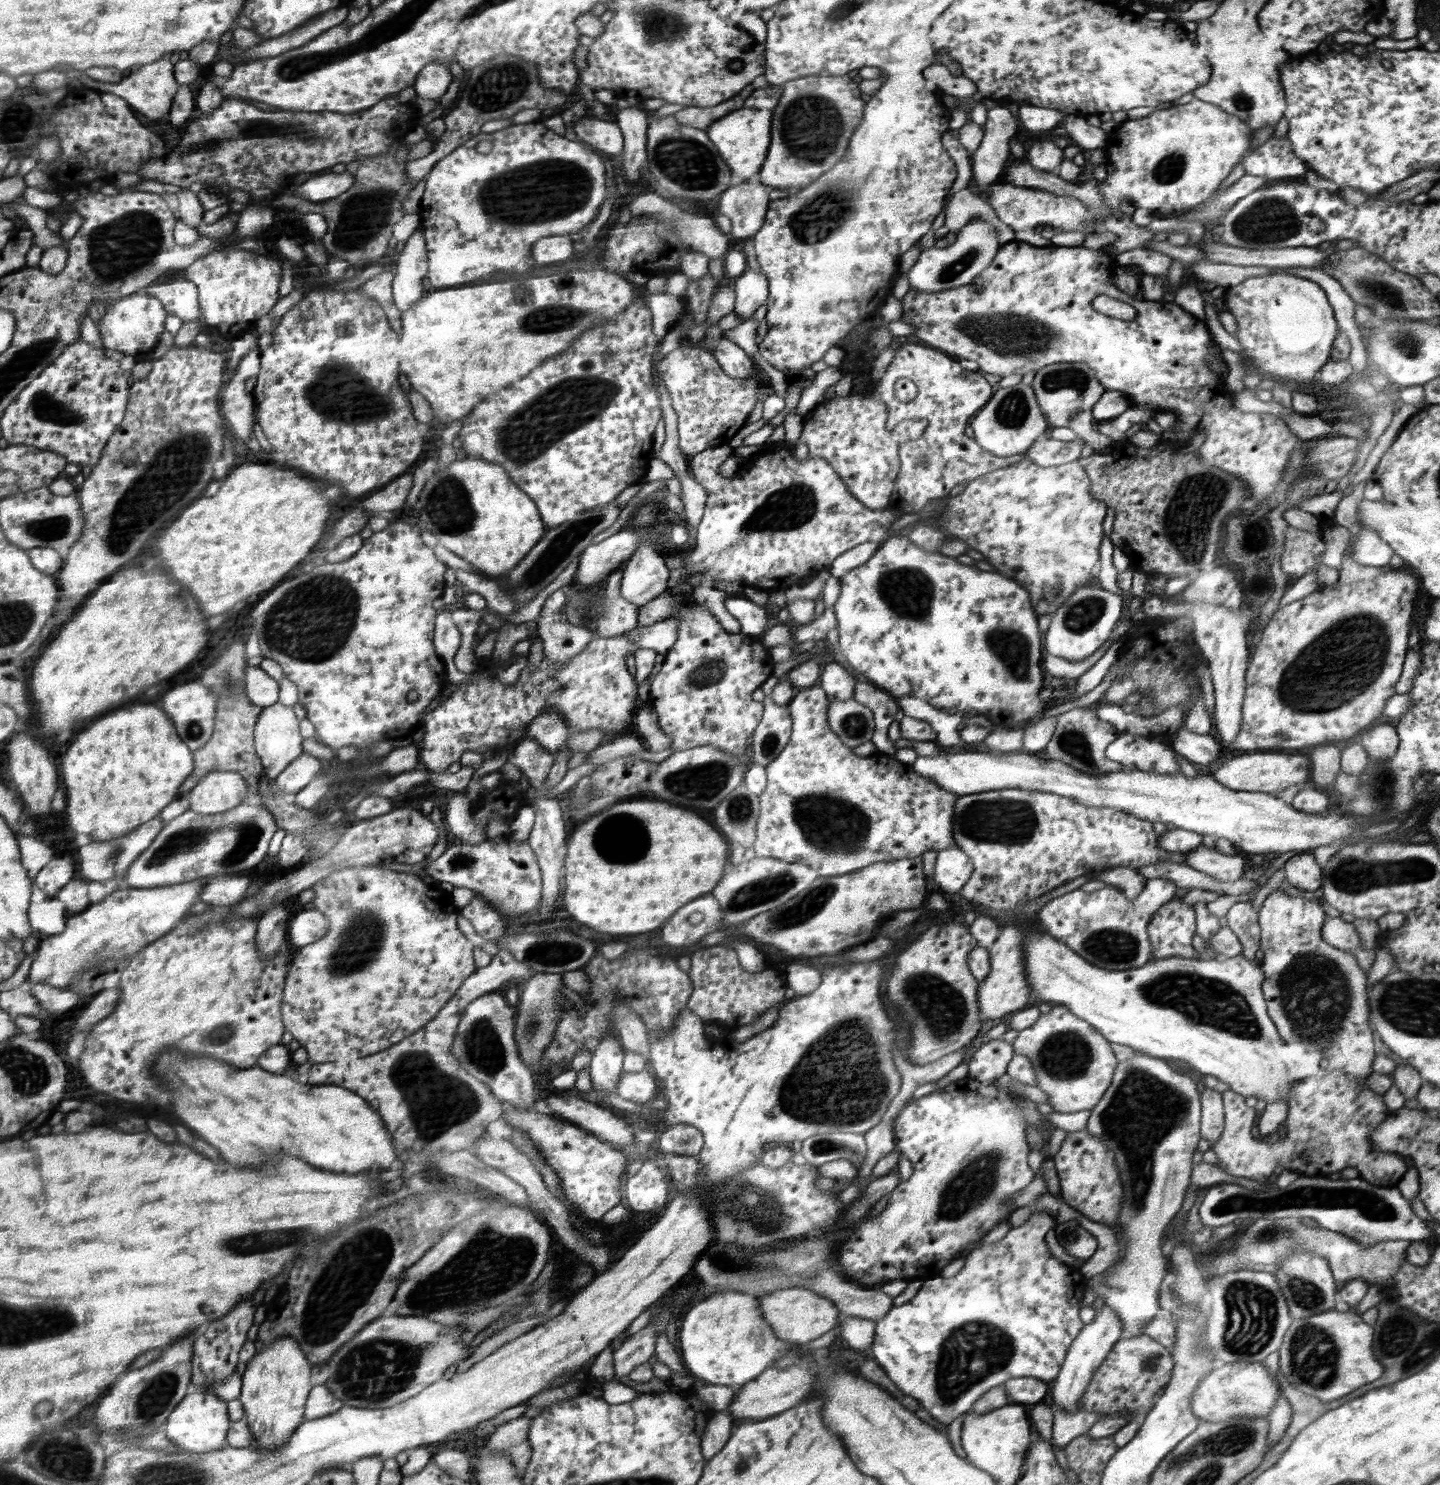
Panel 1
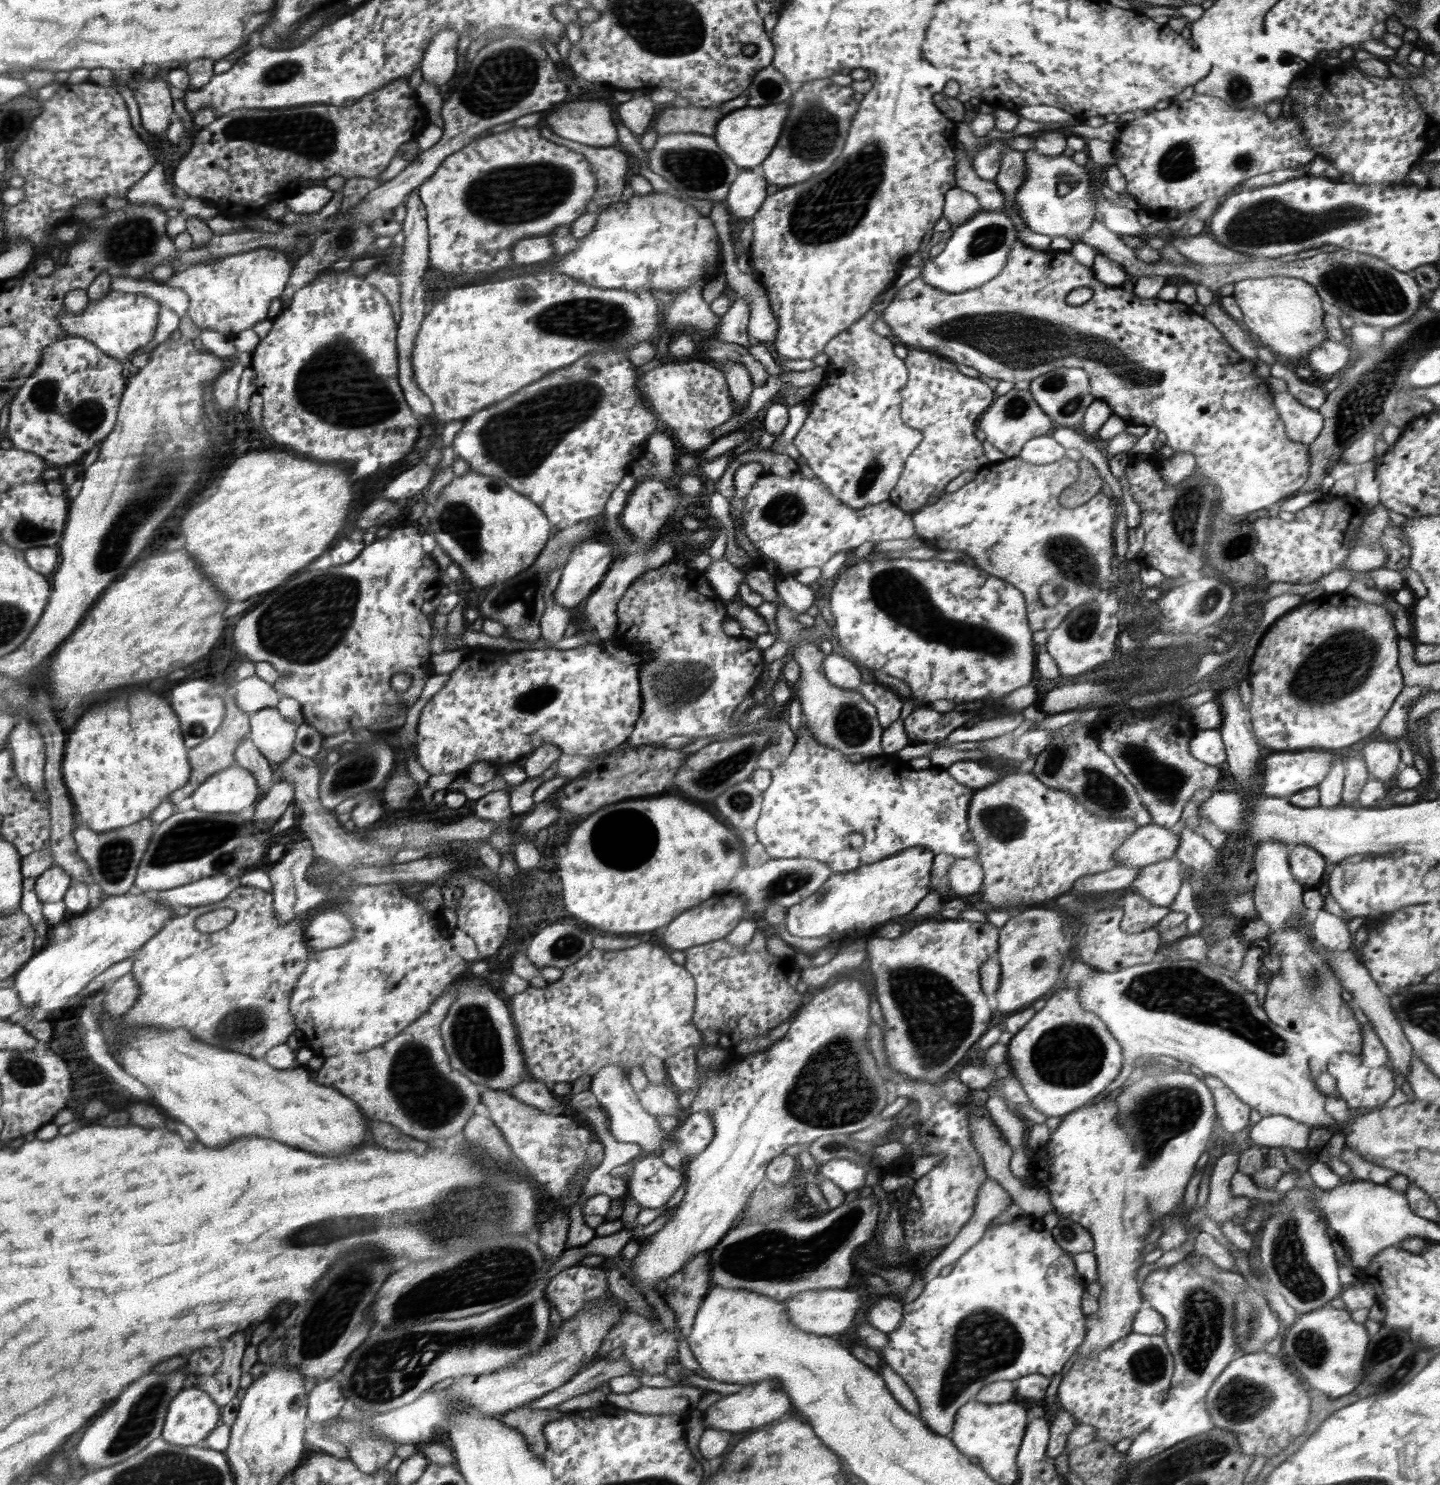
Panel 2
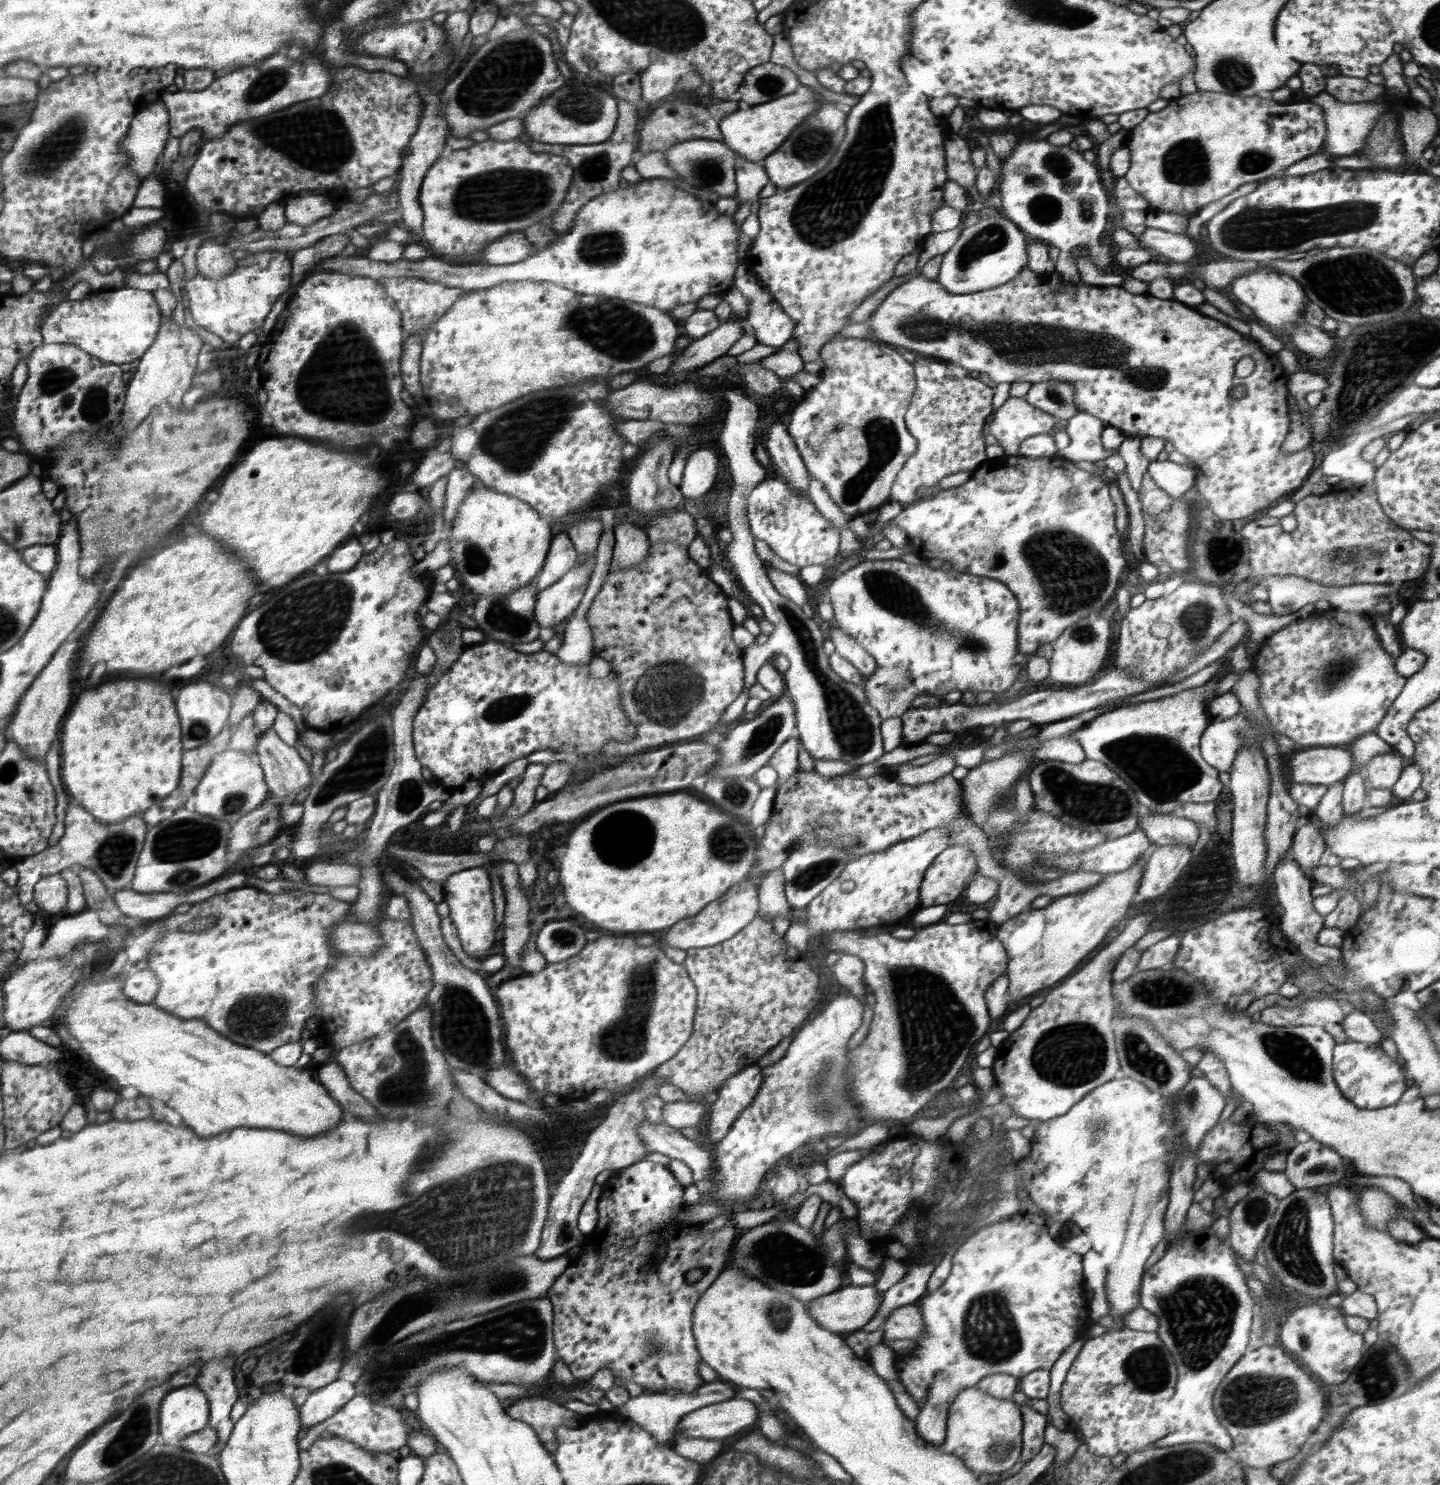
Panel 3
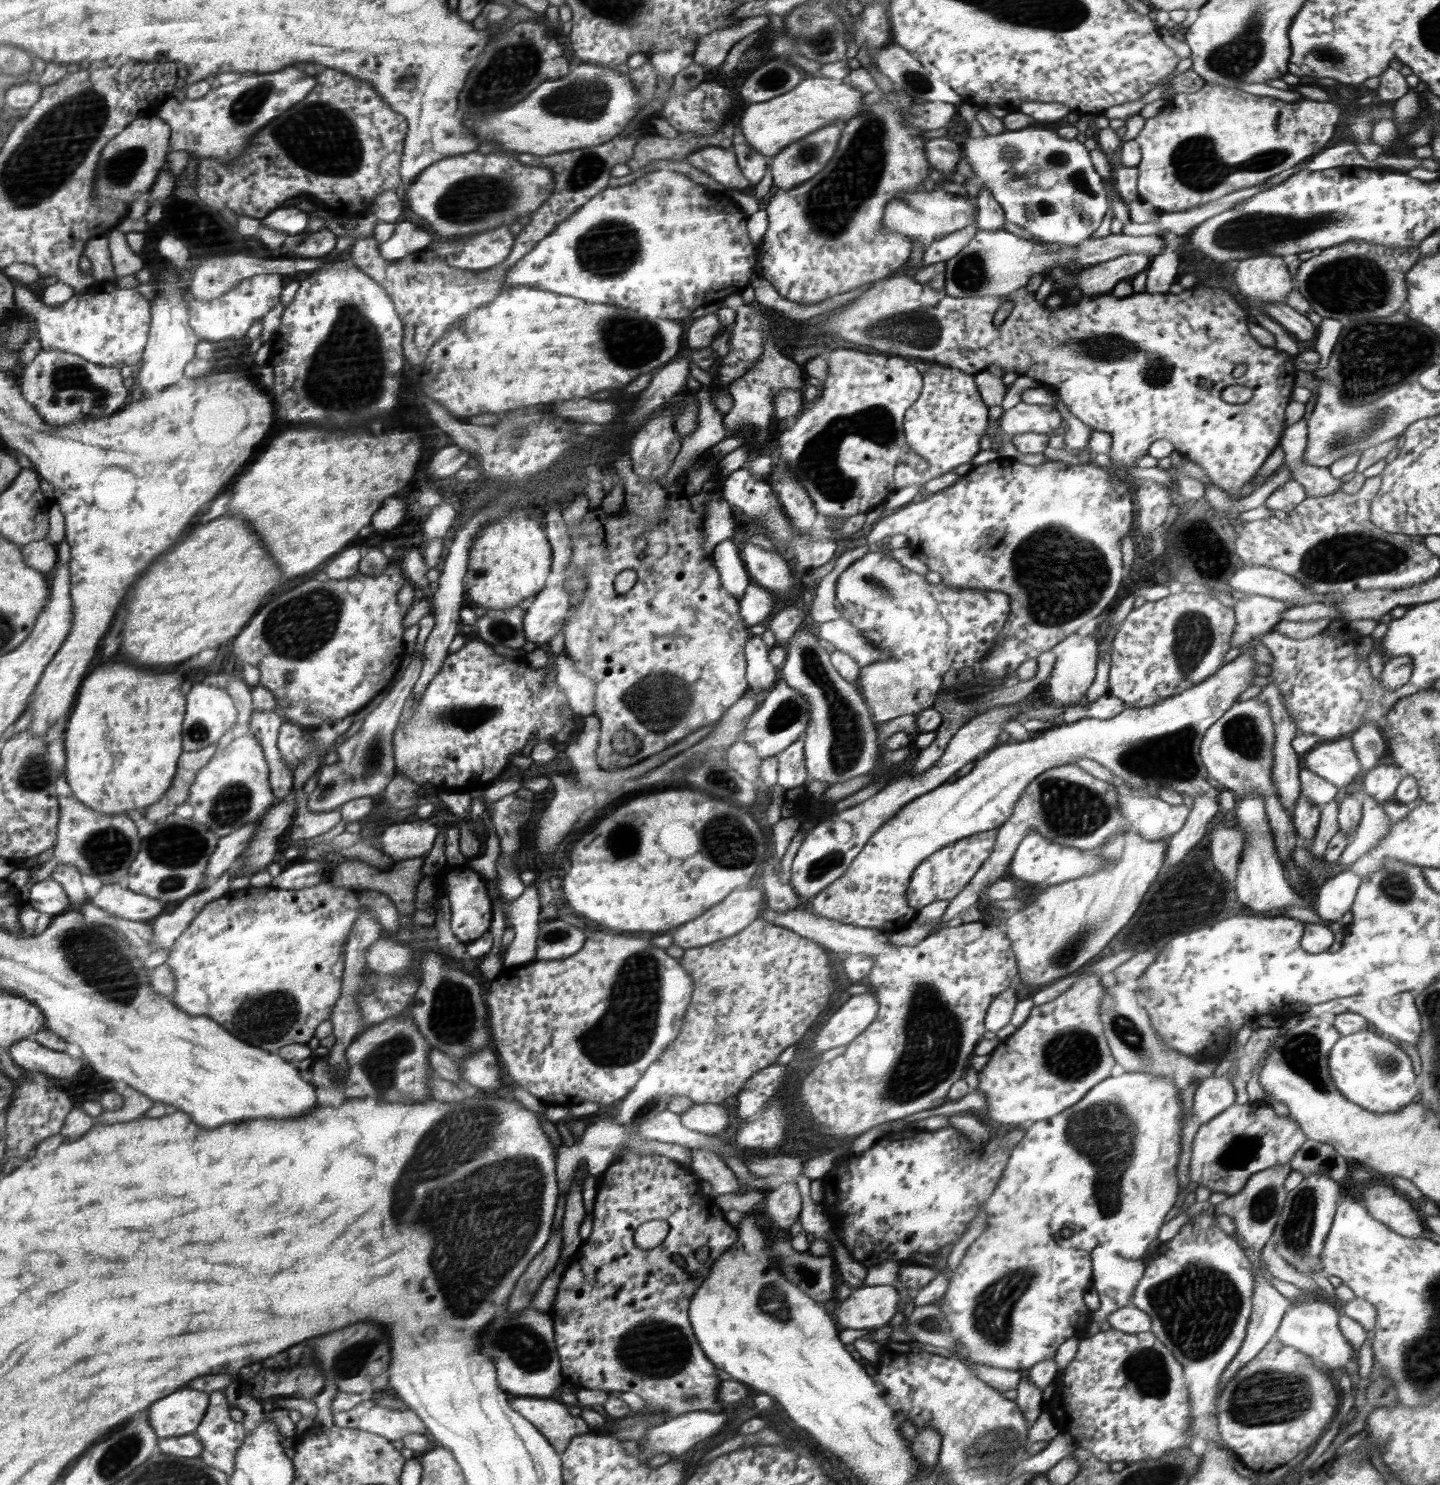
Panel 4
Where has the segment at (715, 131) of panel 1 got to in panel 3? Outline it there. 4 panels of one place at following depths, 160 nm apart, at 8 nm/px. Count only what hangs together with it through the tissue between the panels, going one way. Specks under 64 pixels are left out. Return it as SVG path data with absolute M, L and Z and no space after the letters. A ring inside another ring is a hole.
M801 84L792 94L786 94L772 102L766 102L766 104L752 105L748 110L739 109L729 114L721 121L723 142L744 160L750 162L760 160L762 162L793 133L798 125L817 112L820 104L816 99L814 89Z

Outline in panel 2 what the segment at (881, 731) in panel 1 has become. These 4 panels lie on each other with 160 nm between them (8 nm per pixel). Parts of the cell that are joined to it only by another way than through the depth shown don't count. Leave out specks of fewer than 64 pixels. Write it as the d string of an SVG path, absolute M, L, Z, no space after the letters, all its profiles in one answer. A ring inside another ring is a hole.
M868 682L861 686L859 693L877 708L877 719L883 730L899 719L904 700L887 685Z

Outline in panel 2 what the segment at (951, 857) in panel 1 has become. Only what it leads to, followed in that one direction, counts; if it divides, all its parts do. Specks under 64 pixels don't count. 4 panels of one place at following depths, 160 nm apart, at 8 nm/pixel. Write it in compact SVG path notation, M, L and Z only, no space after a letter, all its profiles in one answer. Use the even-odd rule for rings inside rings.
M956 858L949 868L949 888L962 896L979 892L984 878L984 871L978 860Z

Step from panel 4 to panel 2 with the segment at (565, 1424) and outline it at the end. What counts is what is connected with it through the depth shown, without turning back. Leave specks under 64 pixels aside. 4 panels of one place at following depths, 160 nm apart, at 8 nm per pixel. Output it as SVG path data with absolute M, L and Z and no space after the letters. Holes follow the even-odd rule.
M527 1405L505 1413L500 1419L520 1434L525 1435L529 1449L536 1456L542 1457L548 1448L548 1439L545 1437L544 1428L549 1422L562 1416L565 1416L565 1413L554 1408L533 1409Z

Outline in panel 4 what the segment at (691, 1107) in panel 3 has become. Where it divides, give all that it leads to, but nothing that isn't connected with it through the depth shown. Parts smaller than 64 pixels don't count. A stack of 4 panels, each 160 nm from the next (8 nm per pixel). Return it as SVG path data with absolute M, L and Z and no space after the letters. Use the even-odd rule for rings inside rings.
M694 1103L681 1116L681 1123L684 1128L694 1130L706 1135L716 1135L724 1132L730 1124L730 1114L719 1104L698 1104Z

